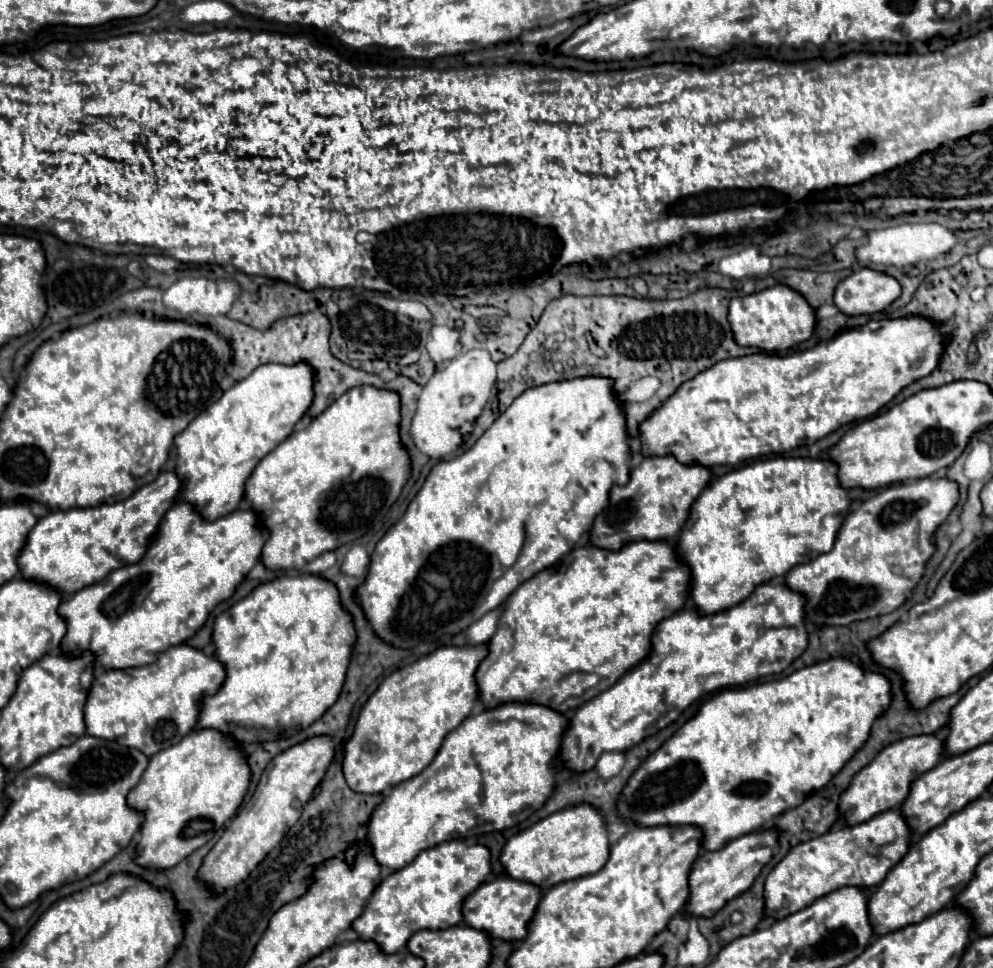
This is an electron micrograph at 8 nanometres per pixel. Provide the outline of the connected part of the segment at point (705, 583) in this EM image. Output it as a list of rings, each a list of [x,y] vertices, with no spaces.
[[[770,458],[770,460],[756,460],[750,464],[744,464],[738,470],[732,470],[728,474],[724,474],[722,478],[714,480],[704,492],[702,496],[696,498],[696,502],[690,508],[690,516],[686,520],[686,530],[680,530],[680,536],[676,540],[678,548],[678,556],[682,556],[682,560],[686,560],[686,564],[690,564],[690,598],[694,602],[694,608],[698,608],[698,612],[718,612],[718,608],[732,608],[734,604],[740,604],[746,596],[750,596],[750,592],[758,586],[758,584],[774,584],[776,578],[784,578],[788,574],[790,568],[798,566],[798,564],[806,564],[814,558],[818,558],[822,552],[830,552],[834,540],[836,540],[836,532],[842,526],[844,514],[850,508],[850,498],[848,492],[838,484],[838,476],[836,476],[838,468],[834,462],[830,460],[814,460],[814,458]]]

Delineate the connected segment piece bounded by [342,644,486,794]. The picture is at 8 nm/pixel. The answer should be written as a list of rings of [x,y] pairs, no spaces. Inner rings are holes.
[[[442,646],[420,660],[394,670],[390,676],[382,680],[378,690],[366,700],[362,706],[358,720],[354,724],[354,732],[350,740],[344,744],[344,760],[342,760],[342,772],[348,782],[348,786],[354,792],[362,794],[382,794],[390,790],[394,784],[400,784],[402,780],[408,780],[410,776],[416,776],[434,760],[442,740],[448,732],[452,732],[474,708],[478,702],[478,688],[476,688],[476,668],[480,660],[486,656],[486,646],[462,646],[462,648],[448,648]]]

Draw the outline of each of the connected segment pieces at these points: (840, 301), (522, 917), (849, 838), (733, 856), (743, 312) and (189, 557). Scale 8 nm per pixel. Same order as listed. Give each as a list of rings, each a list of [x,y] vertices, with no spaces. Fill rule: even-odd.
[[[860,268],[842,280],[834,294],[834,304],[846,316],[876,314],[900,296],[900,284],[882,272]]]
[[[494,878],[480,884],[462,904],[464,924],[476,930],[486,932],[490,938],[500,938],[506,942],[516,942],[526,938],[526,924],[534,916],[534,910],[540,902],[540,888],[528,882],[518,882],[512,878]]]
[[[888,810],[862,824],[838,828],[836,832],[828,832],[794,846],[766,878],[764,916],[776,920],[786,918],[812,904],[816,898],[822,898],[844,886],[864,890],[876,888],[908,852],[910,840],[912,834],[910,828],[906,828],[902,814],[898,810]]]
[[[764,830],[756,834],[746,834],[736,840],[730,840],[726,848],[708,852],[702,850],[698,854],[698,860],[694,860],[694,868],[690,868],[688,884],[690,884],[690,900],[686,902],[686,908],[682,910],[686,916],[704,916],[712,918],[728,900],[742,894],[752,886],[756,876],[760,874],[762,866],[770,862],[772,848],[778,844],[778,832],[776,830]]]
[[[774,286],[762,292],[754,292],[754,294],[730,300],[728,320],[734,332],[736,344],[754,346],[766,352],[784,352],[808,340],[816,324],[814,310],[810,308],[810,304],[788,286]]]
[[[176,502],[164,514],[140,562],[118,568],[102,582],[88,586],[60,602],[58,614],[64,618],[68,628],[60,644],[62,652],[94,652],[94,668],[106,670],[136,668],[154,662],[154,654],[192,638],[202,628],[216,604],[232,596],[236,586],[260,560],[266,538],[268,532],[258,524],[258,516],[250,508],[236,510],[214,522],[206,522],[190,504]]]

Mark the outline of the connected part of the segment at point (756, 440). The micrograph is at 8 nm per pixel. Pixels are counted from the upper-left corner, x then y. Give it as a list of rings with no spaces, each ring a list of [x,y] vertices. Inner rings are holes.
[[[922,316],[898,320],[870,320],[868,324],[840,332],[838,336],[816,344],[806,352],[788,356],[752,354],[742,358],[720,360],[714,368],[700,372],[682,384],[650,418],[640,422],[642,456],[674,456],[686,466],[734,466],[766,454],[786,454],[798,446],[814,444],[836,428],[854,420],[874,416],[902,388],[918,378],[928,376],[944,352],[946,336],[938,332],[938,324]]]

